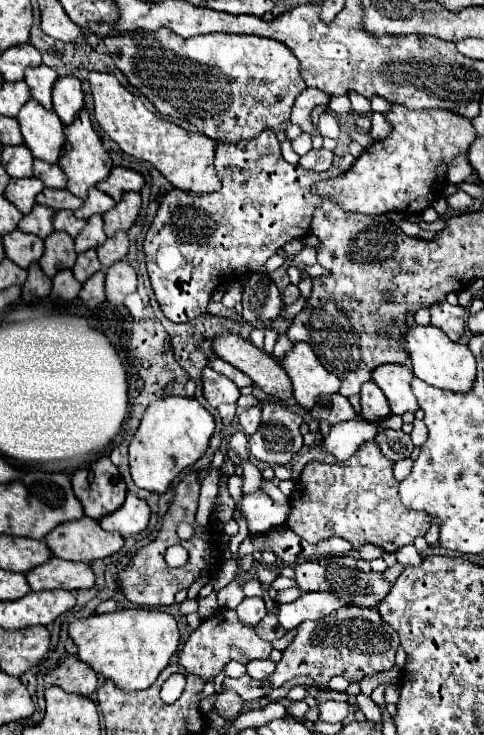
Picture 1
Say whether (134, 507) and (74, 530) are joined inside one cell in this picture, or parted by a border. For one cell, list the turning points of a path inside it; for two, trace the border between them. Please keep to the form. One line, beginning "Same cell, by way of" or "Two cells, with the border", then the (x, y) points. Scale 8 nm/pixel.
Two cells, with the border (98, 520), (99, 525), (105, 531), (120, 533), (124, 538)

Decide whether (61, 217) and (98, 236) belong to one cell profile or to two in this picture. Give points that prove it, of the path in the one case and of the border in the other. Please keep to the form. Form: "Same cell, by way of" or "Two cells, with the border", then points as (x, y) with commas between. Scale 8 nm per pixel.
Two cells, with the border (74, 240), (77, 238), (77, 235), (79, 235), (79, 233), (83, 231), (83, 229), (87, 226), (87, 220)

